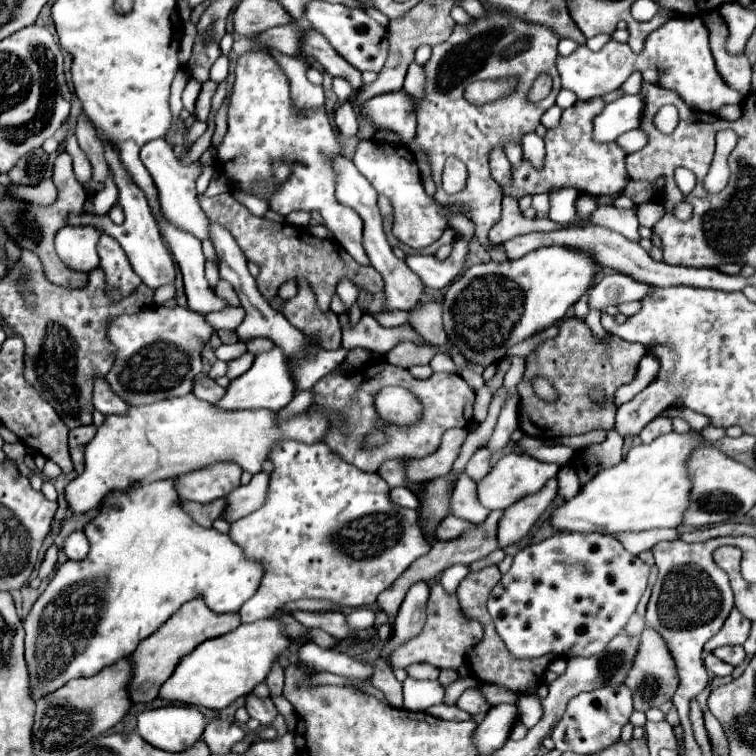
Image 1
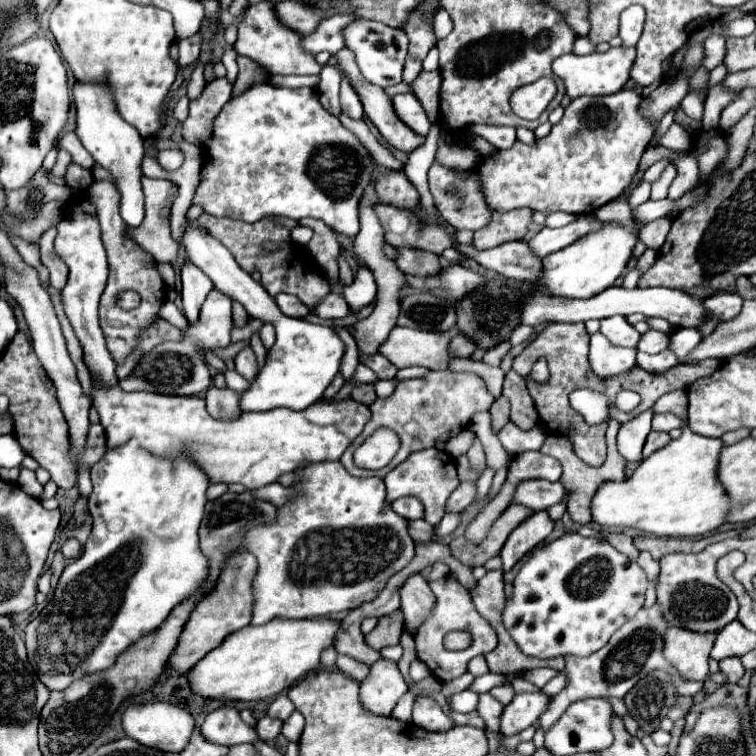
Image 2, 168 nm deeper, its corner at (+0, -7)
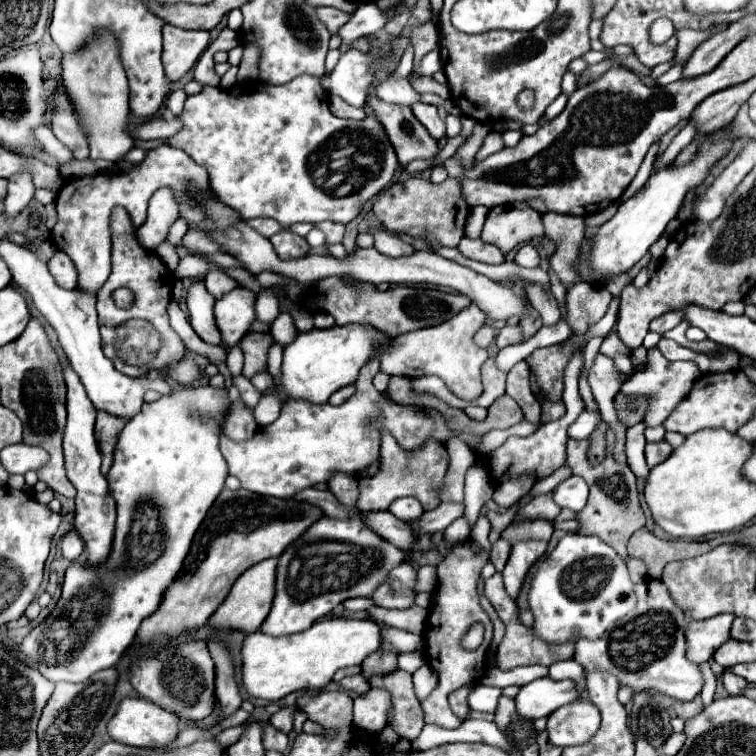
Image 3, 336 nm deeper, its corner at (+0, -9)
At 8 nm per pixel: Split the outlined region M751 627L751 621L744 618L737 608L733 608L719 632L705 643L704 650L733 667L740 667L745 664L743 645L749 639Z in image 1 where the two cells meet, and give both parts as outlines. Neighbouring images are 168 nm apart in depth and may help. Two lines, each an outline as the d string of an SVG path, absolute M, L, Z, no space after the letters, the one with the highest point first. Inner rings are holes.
M733 608L719 632L705 643L704 650L713 653L715 649L722 646L745 645L746 640L749 639L751 627L751 621L744 618L737 608Z
M743 645L722 646L722 648L715 649L713 654L733 667L740 667L745 664L746 652Z

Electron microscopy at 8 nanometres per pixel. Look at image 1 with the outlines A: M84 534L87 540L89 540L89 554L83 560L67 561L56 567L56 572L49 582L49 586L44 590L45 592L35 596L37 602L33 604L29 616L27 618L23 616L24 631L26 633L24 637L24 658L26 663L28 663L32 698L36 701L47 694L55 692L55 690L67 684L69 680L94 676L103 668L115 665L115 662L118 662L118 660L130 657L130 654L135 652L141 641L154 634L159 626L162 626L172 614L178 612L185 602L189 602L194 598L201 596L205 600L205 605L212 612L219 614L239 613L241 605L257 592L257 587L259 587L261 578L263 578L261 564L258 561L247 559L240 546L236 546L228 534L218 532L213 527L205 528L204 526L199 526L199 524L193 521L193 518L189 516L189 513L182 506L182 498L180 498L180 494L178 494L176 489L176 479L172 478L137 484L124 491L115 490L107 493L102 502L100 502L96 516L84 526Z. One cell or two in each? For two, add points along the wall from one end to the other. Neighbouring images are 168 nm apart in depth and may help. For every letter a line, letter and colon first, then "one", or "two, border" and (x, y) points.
A: one

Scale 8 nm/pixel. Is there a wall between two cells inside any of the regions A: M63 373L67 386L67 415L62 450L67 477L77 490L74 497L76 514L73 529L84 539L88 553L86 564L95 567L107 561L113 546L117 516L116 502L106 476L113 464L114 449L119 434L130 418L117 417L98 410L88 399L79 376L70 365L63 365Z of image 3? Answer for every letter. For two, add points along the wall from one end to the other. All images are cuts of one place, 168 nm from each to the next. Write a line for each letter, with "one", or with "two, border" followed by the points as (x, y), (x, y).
A: two, border (98, 410), (95, 413), (93, 433), (101, 455), (99, 470), (105, 476)

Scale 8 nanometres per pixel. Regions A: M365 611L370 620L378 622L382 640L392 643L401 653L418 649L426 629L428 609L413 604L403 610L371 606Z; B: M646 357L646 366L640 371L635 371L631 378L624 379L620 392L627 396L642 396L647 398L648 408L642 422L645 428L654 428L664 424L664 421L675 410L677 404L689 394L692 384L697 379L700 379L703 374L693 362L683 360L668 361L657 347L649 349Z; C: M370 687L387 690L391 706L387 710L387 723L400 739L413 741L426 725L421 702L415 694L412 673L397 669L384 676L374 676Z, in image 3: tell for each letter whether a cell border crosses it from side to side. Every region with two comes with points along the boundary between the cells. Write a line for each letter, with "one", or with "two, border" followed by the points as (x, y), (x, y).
A: two, border (378, 622), (384, 622), (388, 625), (422, 635)
B: one
C: one

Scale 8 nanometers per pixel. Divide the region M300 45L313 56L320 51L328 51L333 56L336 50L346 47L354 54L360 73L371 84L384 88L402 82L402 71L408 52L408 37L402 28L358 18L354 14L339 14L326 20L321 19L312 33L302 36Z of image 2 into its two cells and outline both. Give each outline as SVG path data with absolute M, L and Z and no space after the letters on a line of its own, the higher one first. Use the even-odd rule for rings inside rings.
M339 14L326 20L321 19L319 26L316 26L312 33L302 36L300 45L313 56L320 51L328 51L333 56L336 50L345 47L343 29L351 20L357 19L358 16L354 14Z
M358 18L343 29L344 45L355 56L360 73L371 84L384 88L402 82L402 71L408 52L408 37L402 28L393 28L379 21Z

